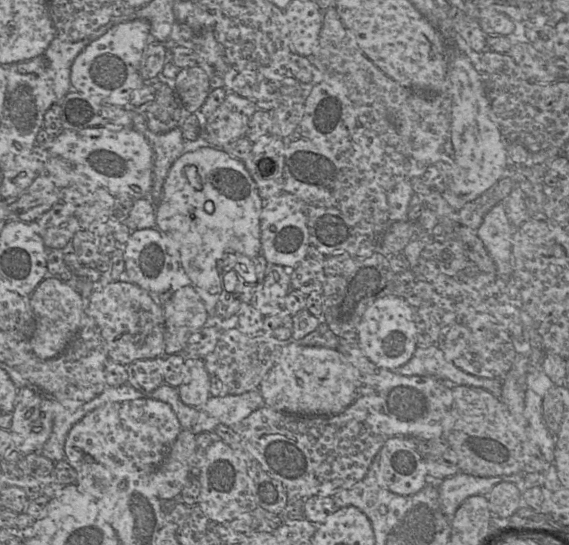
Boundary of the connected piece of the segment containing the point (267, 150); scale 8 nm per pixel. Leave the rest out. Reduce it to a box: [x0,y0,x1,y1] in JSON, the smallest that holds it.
[243,134,287,201]

